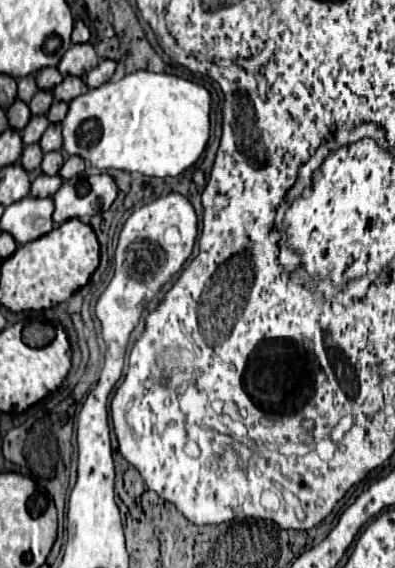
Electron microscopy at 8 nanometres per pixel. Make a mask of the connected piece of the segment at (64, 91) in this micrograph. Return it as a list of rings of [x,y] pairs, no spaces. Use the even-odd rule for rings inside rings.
[[[68,75],[68,77],[64,77],[64,81],[60,85],[56,85],[56,89],[52,93],[54,93],[54,99],[70,103],[72,99],[84,95],[86,91],[88,91],[88,85],[80,77]]]

